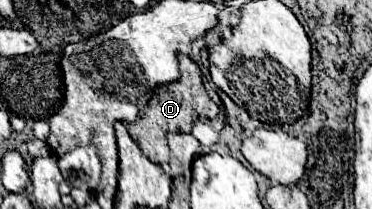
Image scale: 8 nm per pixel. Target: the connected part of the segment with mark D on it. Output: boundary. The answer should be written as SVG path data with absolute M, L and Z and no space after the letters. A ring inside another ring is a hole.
M217 22L216 26L212 30L210 30L210 32L207 32L203 37L195 40L192 43L187 43L187 42L182 41L180 44L178 44L178 54L181 53L180 56L178 56L178 60L180 60L180 78L178 78L178 80L176 80L176 82L172 82L172 84L162 84L162 86L158 86L158 88L156 88L156 90L154 90L154 94L152 94L152 98L150 98L150 102L148 102L148 104L146 104L146 108L144 108L144 110L142 110L142 112L140 112L140 114L138 114L138 118L136 118L136 122L126 122L126 128L128 128L128 132L130 132L130 136L132 136L132 138L134 138L134 140L136 140L136 144L138 144L138 146L140 146L140 150L142 150L142 152L144 152L144 154L146 154L146 156L148 156L148 158L150 158L150 160L152 160L152 162L156 162L156 164L162 164L162 162L166 162L166 160L168 160L168 144L166 144L166 134L168 134L168 132L192 132L192 126L194 126L194 122L196 122L196 120L198 120L198 118L212 118L212 120L216 120L216 116L218 116L218 106L220 108L220 113L219 113L220 117L222 117L222 118L224 117L224 119L226 118L226 112L225 112L224 105L217 94L217 87L211 81L209 81L209 78L206 80L207 77L205 77L205 76L203 76L204 84L202 84L202 76L200 76L200 69L201 69L201 71L203 71L202 72L203 75L206 75L204 73L209 72L209 60L208 60L209 49L218 46L218 44L220 44L222 42L222 40L226 40L226 39L224 39L222 37L222 32L221 32L221 29L218 27L218 22ZM204 47L207 48L208 58L206 59L205 62L202 62L203 66L200 66L200 68L198 68L198 64L196 64L196 63L200 63L200 55L202 56L201 59L202 60L204 59L203 58L204 53L202 53L204 51Z

